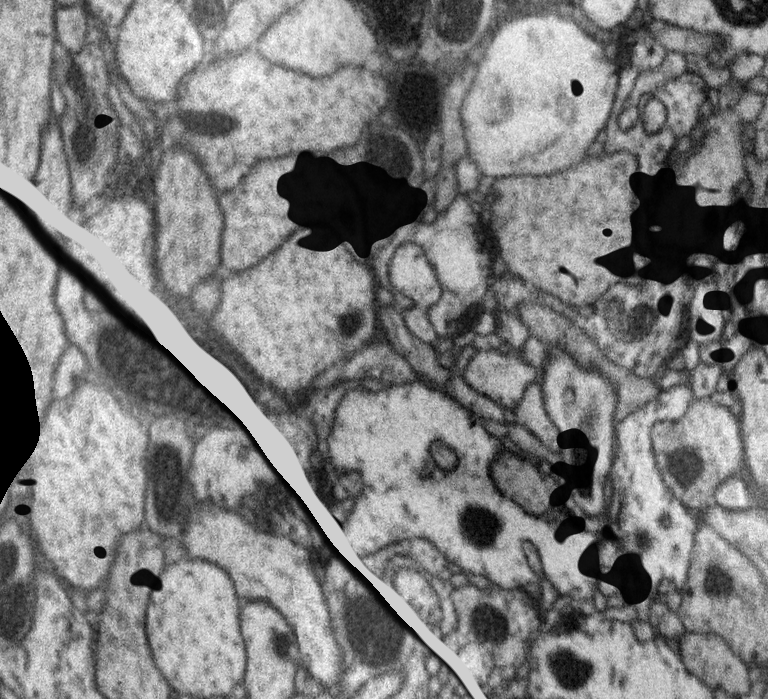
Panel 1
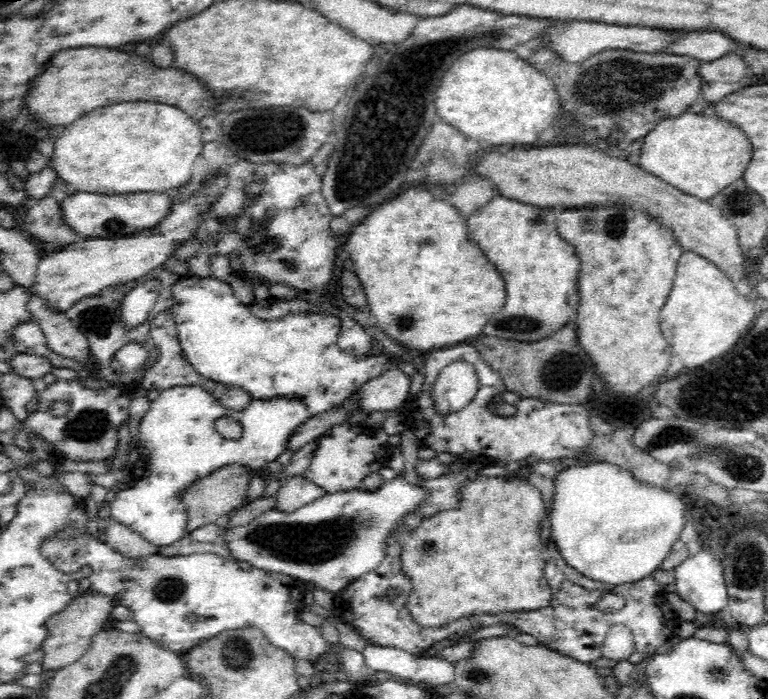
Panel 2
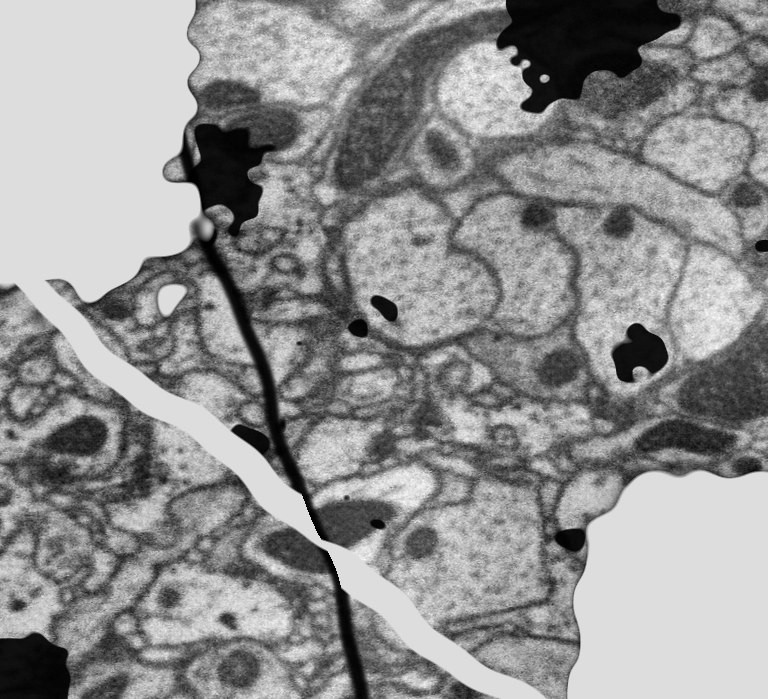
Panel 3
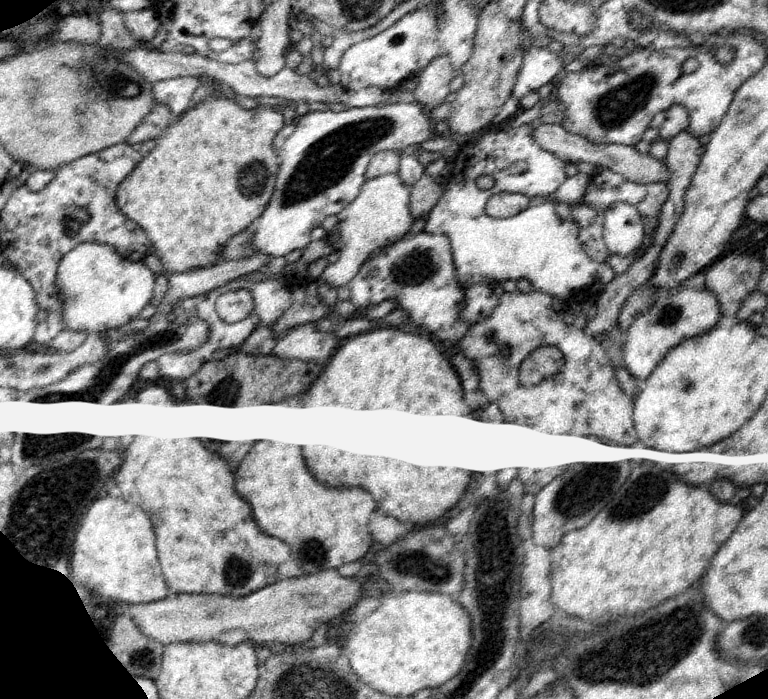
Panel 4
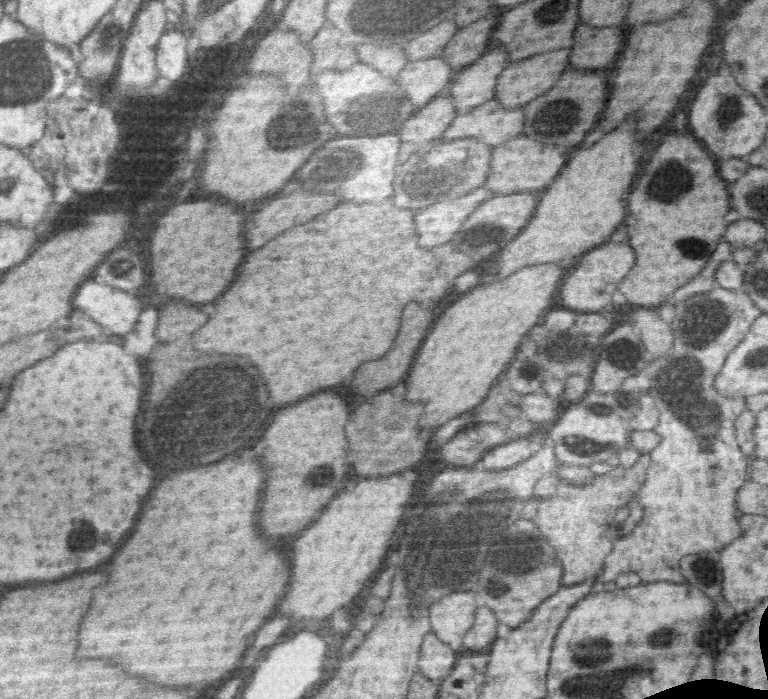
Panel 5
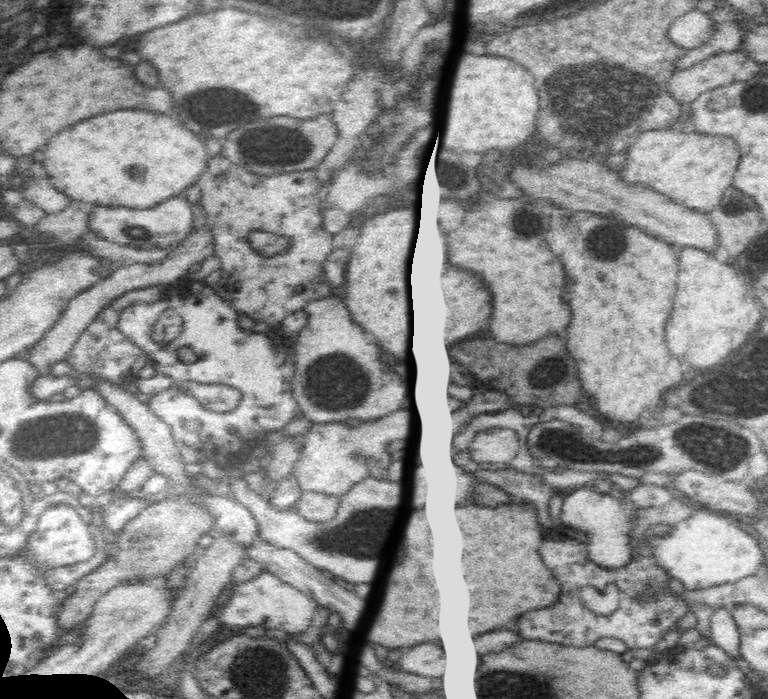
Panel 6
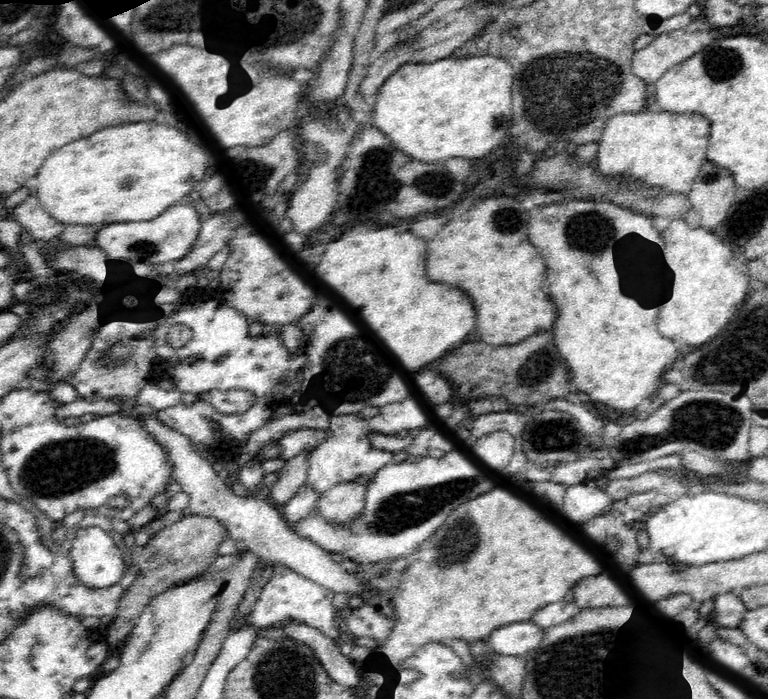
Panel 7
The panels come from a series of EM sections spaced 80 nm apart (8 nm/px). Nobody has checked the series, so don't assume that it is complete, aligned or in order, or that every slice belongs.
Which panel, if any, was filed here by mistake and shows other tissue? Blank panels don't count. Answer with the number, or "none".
5

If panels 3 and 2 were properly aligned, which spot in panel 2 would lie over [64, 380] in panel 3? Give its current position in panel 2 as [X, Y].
[64, 372]

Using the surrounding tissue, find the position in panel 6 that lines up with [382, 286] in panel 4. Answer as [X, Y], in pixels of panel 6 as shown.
[372, 386]

